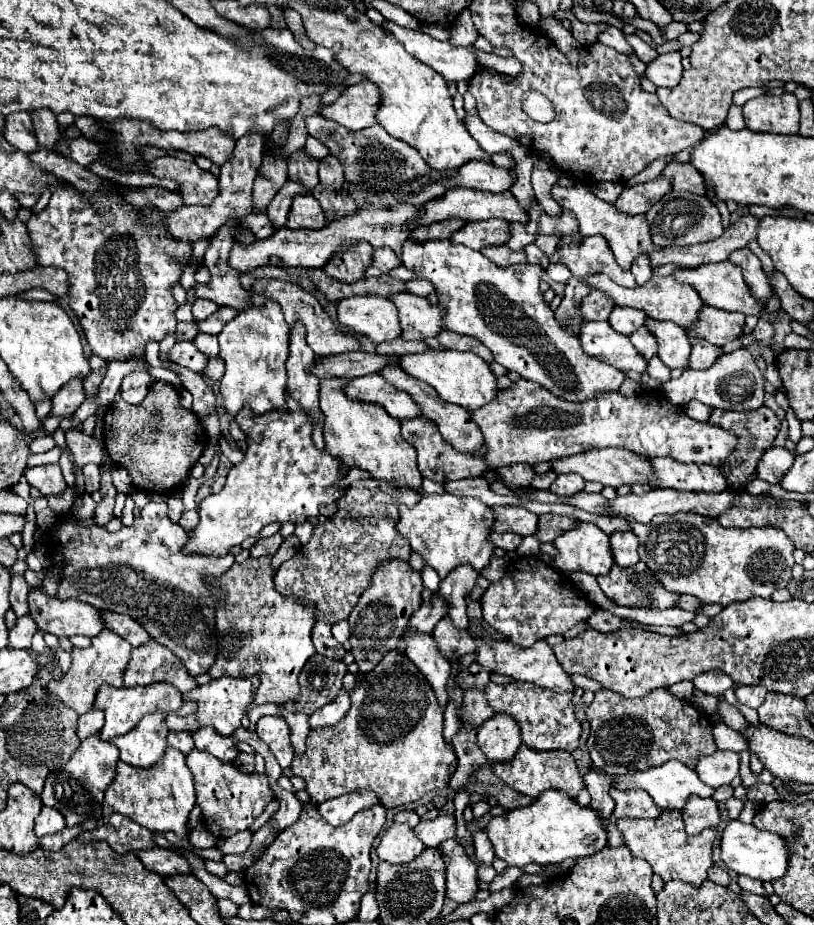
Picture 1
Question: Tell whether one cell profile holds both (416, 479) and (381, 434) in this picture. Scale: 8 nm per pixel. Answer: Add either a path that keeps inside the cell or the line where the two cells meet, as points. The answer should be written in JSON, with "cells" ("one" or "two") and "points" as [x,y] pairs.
{"cells":"one","points":[[398,457]]}

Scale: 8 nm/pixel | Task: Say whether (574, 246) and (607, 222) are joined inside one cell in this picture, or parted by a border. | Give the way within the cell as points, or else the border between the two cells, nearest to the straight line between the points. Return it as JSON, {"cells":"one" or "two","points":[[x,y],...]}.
{"cells":"two","points":[[579,232],[585,236],[602,235],[608,242],[618,265],[624,271],[630,270]]}

